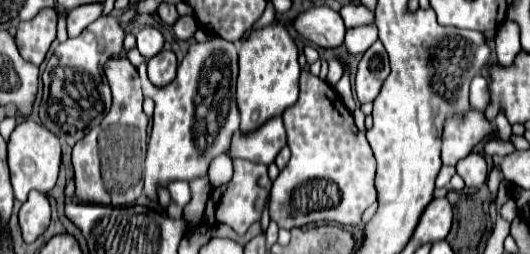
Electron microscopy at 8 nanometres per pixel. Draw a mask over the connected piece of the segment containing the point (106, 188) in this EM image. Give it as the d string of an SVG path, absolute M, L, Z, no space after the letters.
M114 57L106 63L104 73L112 89L112 109L84 139L72 149L72 165L76 173L76 195L84 203L100 205L132 205L142 195L142 165L148 145L148 117L142 111L142 89L136 67L126 57Z

